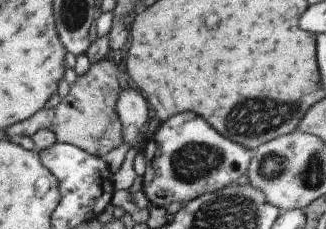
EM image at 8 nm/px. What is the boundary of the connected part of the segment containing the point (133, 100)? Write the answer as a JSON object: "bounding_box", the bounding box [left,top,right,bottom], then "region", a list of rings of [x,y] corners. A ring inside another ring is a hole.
{"bounding_box":[116,87,149,144],"region":[[[131,87],[121,88],[116,101],[116,110],[122,123],[124,142],[135,144],[141,137],[141,134],[137,133],[143,131],[143,125],[149,119],[145,97]]]}

